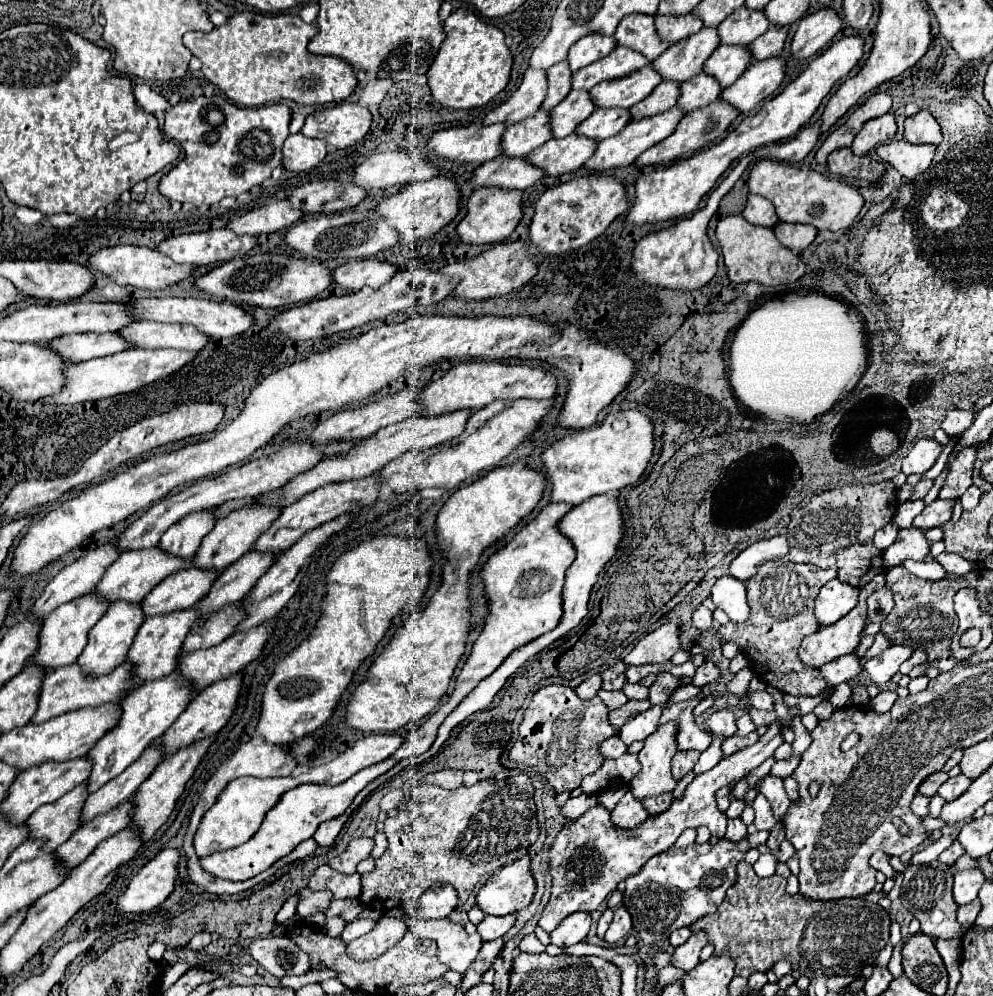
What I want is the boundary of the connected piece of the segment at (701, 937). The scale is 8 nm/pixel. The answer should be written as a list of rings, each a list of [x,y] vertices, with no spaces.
[[[695,932],[685,944],[675,948],[673,966],[683,968],[683,970],[695,968],[699,964],[699,954],[701,954],[705,944],[707,944],[707,934],[705,932]]]

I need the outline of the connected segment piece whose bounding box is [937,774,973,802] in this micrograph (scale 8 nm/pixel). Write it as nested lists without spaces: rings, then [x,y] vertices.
[[[959,774],[957,778],[949,778],[947,782],[943,782],[941,786],[939,786],[939,796],[943,798],[943,800],[947,800],[947,802],[951,802],[951,800],[955,800],[955,798],[959,798],[969,786],[971,786],[971,778],[967,778],[965,774]]]

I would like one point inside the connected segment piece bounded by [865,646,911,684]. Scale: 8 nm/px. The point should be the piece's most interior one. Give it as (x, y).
(881, 668)

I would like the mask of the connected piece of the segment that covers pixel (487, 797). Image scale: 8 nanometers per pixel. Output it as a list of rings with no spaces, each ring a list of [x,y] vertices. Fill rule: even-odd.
[[[515,774],[505,780],[479,780],[475,786],[459,786],[445,790],[433,784],[413,788],[413,798],[419,802],[419,818],[413,822],[413,834],[407,840],[389,840],[385,854],[375,860],[375,870],[361,874],[359,900],[365,908],[391,910],[407,900],[419,898],[435,882],[449,882],[459,892],[463,904],[483,876],[497,872],[509,864],[515,854],[529,848],[539,826],[535,818],[533,784],[527,774]],[[523,788],[523,798],[521,796]],[[509,806],[523,806],[525,812],[507,812]]]

